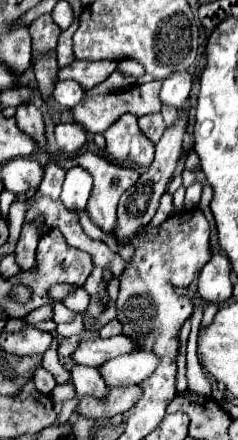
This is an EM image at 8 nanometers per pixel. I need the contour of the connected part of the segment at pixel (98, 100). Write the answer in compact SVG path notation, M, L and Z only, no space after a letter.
M150 81L150 83L142 83L142 85L134 85L128 91L112 91L112 93L102 93L102 95L84 95L84 99L70 109L72 119L76 123L80 123L86 131L90 133L104 133L120 115L124 113L132 113L136 117L148 115L148 113L158 113L162 107L162 101L158 101L158 93L160 93L162 81Z

